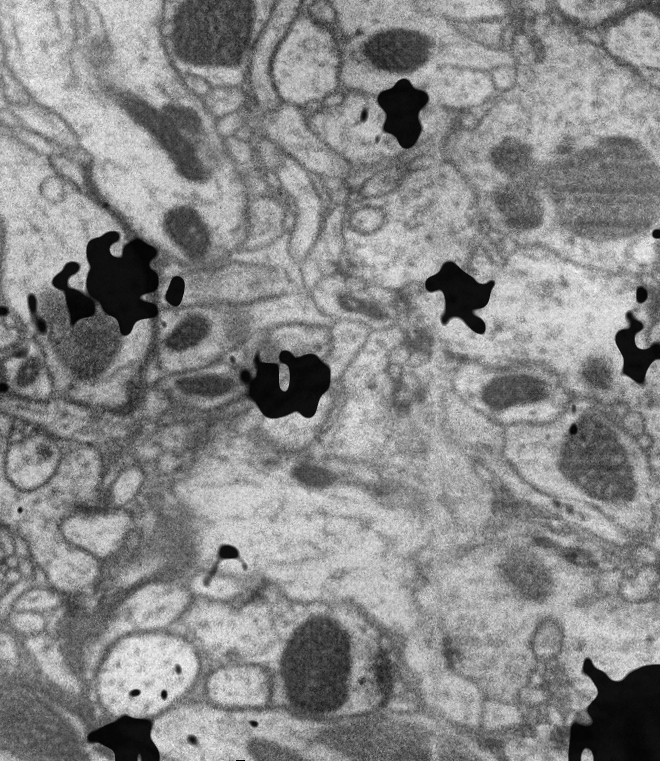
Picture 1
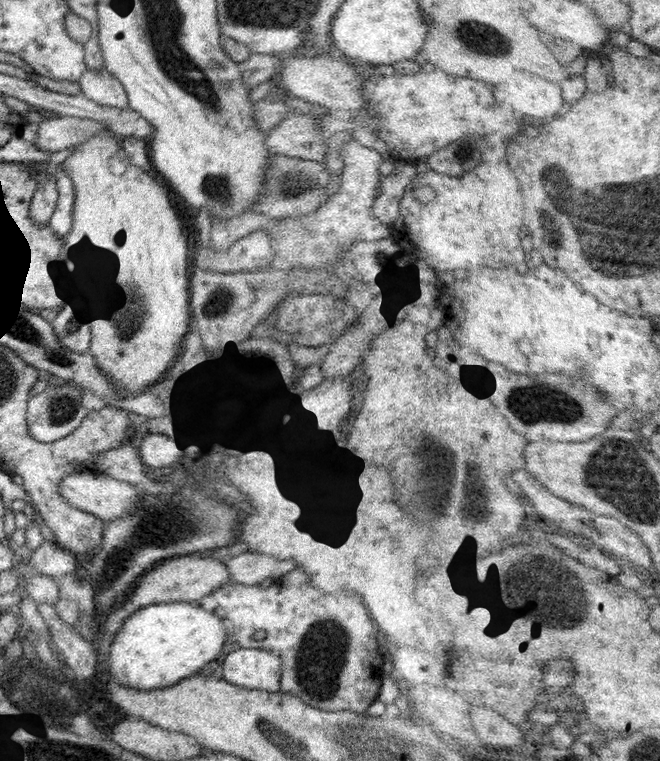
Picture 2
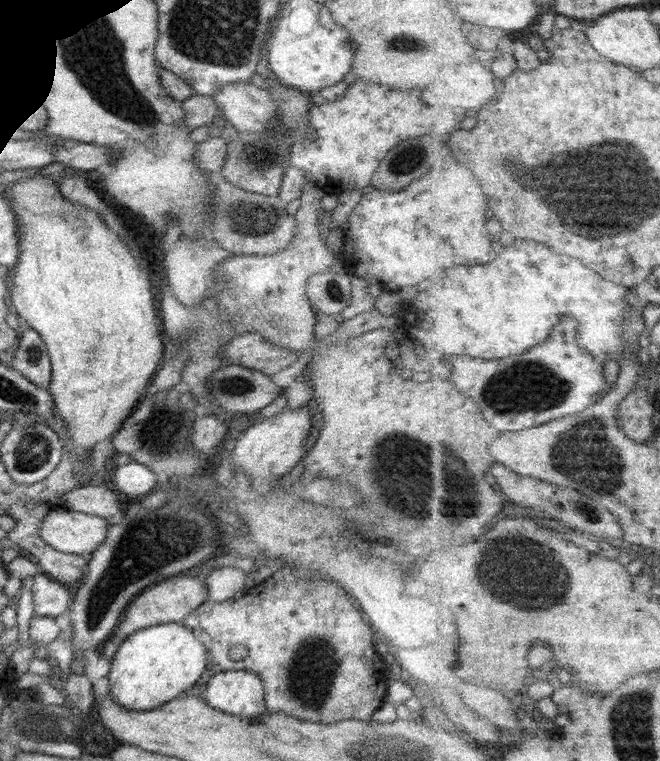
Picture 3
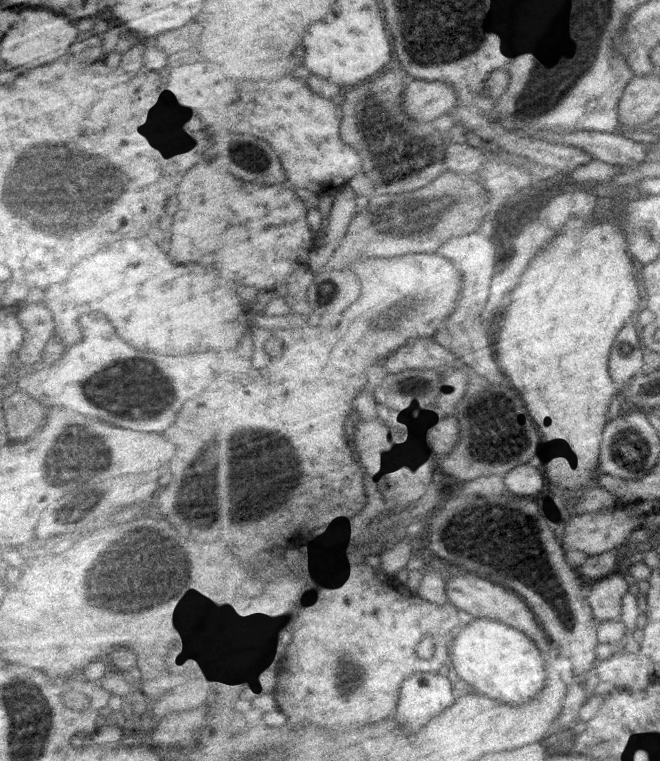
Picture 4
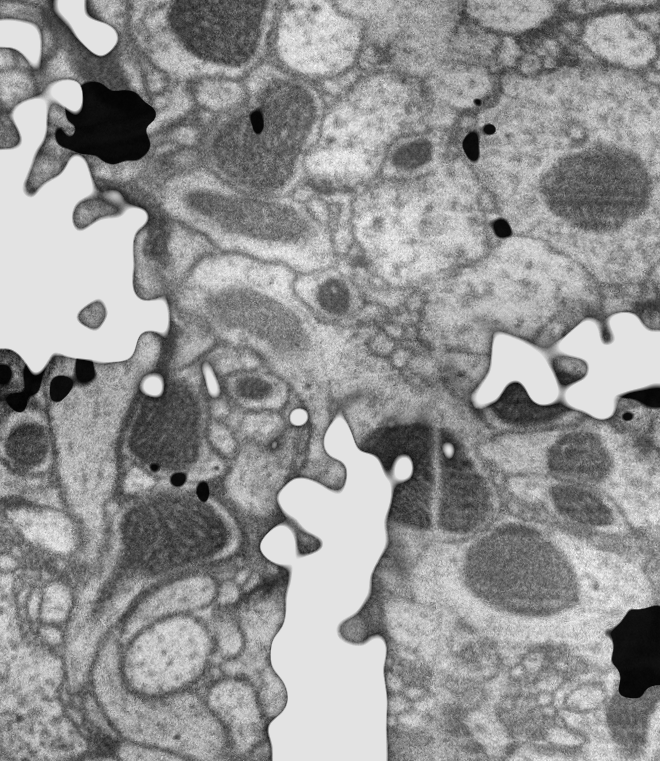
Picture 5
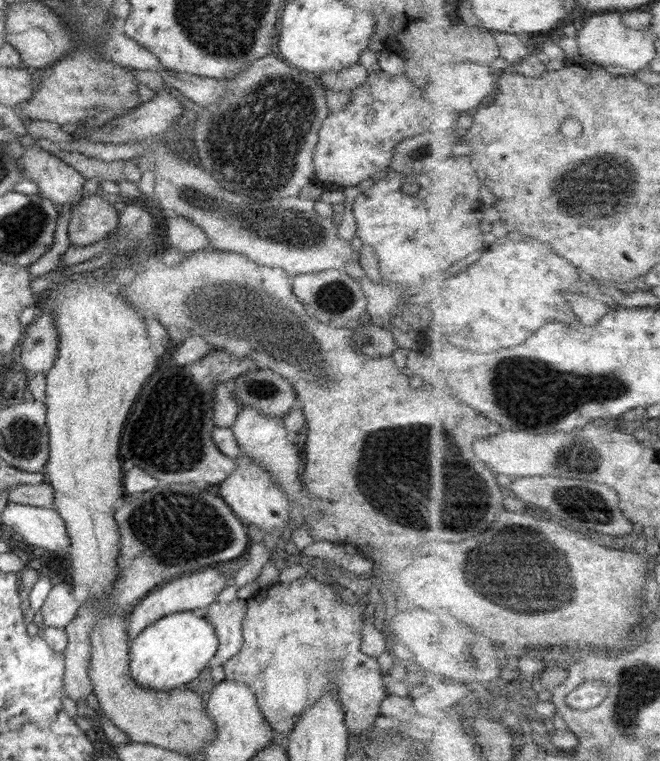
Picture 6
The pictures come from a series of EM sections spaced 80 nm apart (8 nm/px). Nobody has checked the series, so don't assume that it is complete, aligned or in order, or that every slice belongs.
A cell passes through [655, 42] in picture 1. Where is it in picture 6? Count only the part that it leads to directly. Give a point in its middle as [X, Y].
[606, 41]

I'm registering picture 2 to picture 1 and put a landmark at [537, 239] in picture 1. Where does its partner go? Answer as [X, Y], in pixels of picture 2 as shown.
[560, 264]

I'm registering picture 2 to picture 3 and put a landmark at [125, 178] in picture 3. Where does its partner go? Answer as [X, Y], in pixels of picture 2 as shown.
[176, 147]

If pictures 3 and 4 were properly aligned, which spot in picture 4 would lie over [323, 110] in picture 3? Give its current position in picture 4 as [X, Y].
[336, 110]

